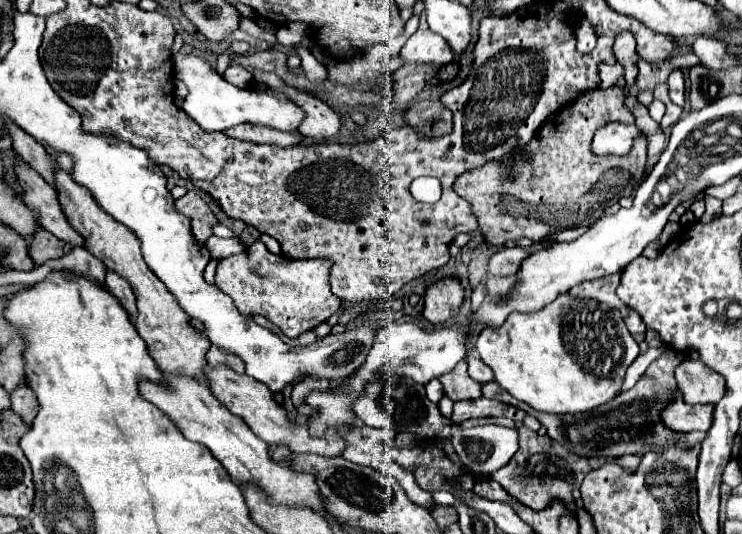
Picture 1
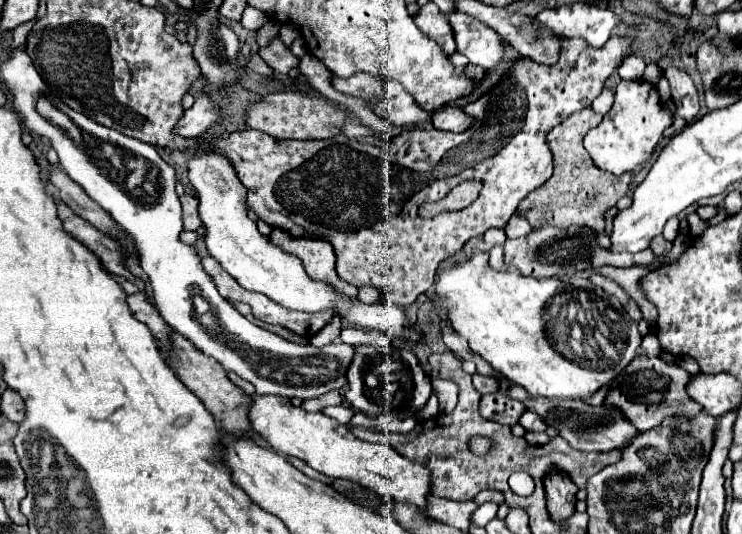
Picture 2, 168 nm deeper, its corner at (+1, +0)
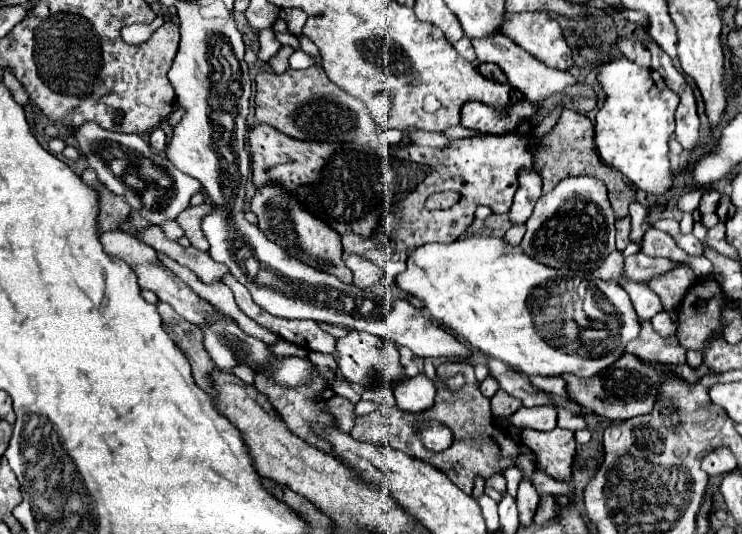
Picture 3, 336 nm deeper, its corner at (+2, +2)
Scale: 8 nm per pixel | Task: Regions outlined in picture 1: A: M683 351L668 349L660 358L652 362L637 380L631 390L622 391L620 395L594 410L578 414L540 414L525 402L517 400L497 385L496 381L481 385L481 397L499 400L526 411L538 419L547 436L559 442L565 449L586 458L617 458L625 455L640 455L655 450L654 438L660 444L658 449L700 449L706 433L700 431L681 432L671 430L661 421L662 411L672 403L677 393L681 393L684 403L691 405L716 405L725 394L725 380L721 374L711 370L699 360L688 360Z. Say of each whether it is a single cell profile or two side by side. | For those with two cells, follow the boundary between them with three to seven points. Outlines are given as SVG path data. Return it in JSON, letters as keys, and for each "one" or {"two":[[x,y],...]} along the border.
{"A":{"two":[[685,359],[673,369],[678,391]]}}

